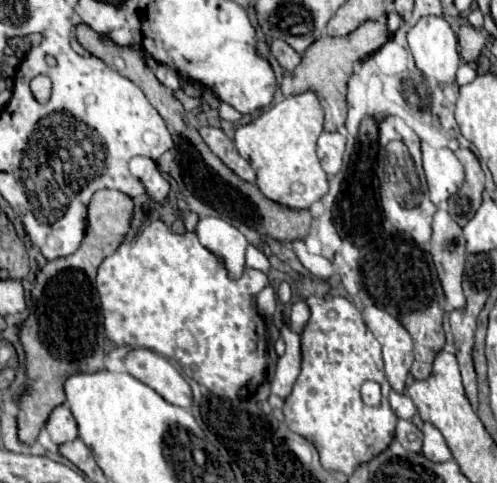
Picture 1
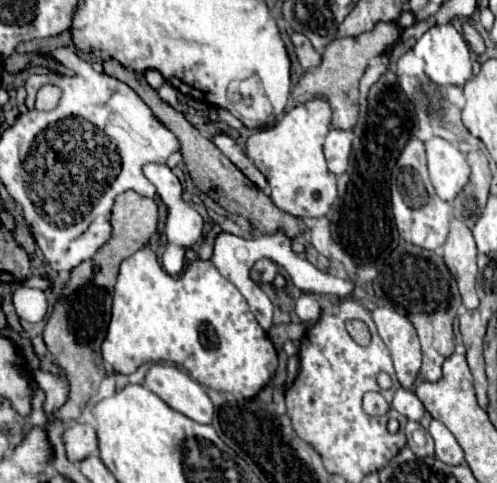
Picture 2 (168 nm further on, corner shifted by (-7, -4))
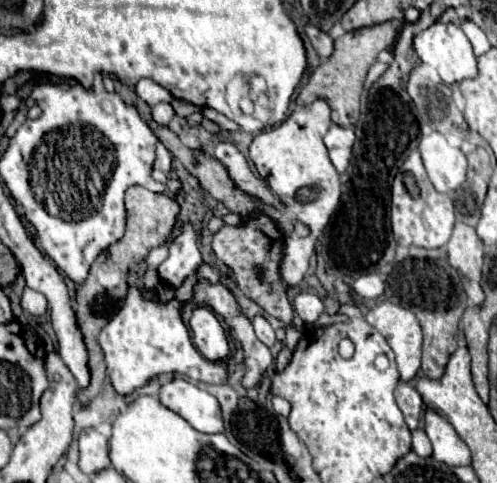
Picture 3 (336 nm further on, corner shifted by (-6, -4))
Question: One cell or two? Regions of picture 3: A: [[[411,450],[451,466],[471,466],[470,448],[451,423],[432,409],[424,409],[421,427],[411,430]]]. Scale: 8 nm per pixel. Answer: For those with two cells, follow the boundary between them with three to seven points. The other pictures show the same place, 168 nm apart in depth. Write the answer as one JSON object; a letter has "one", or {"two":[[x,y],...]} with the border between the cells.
{"A":{"two":[[421,425],[430,441],[432,455]]}}

